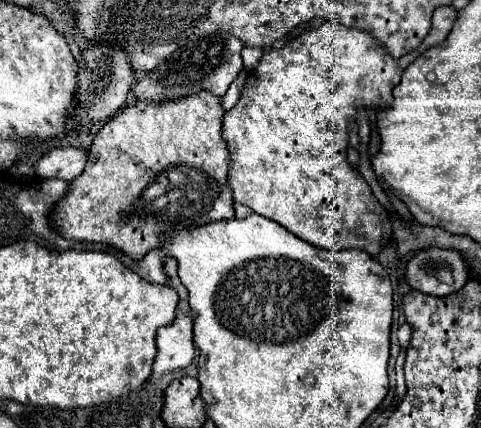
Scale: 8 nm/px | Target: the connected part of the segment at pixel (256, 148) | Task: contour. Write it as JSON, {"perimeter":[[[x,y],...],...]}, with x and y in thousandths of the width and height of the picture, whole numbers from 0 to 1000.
{"perimeter":[[[674,51],[665,65],[603,93],[590,112],[553,121],[536,159],[516,173],[495,243],[466,266],[462,322],[478,355],[474,430],[486,472],[524,486],[541,505],[565,509],[657,579],[744,579],[782,603],[815,556],[815,519],[769,435],[719,374],[728,276],[740,276],[740,234],[778,248],[815,238],[815,206],[869,126],[865,112],[836,136],[815,136],[765,75],[699,51]]]}

